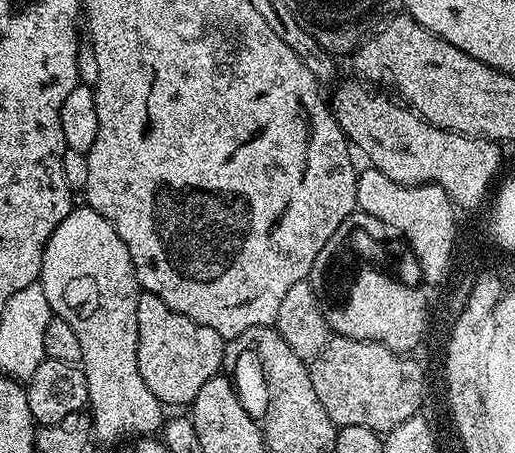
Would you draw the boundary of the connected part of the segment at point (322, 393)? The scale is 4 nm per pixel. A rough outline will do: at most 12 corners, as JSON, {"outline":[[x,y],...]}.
{"outline":[[333,335],[308,367],[334,425],[383,435],[417,415],[422,367]]}

